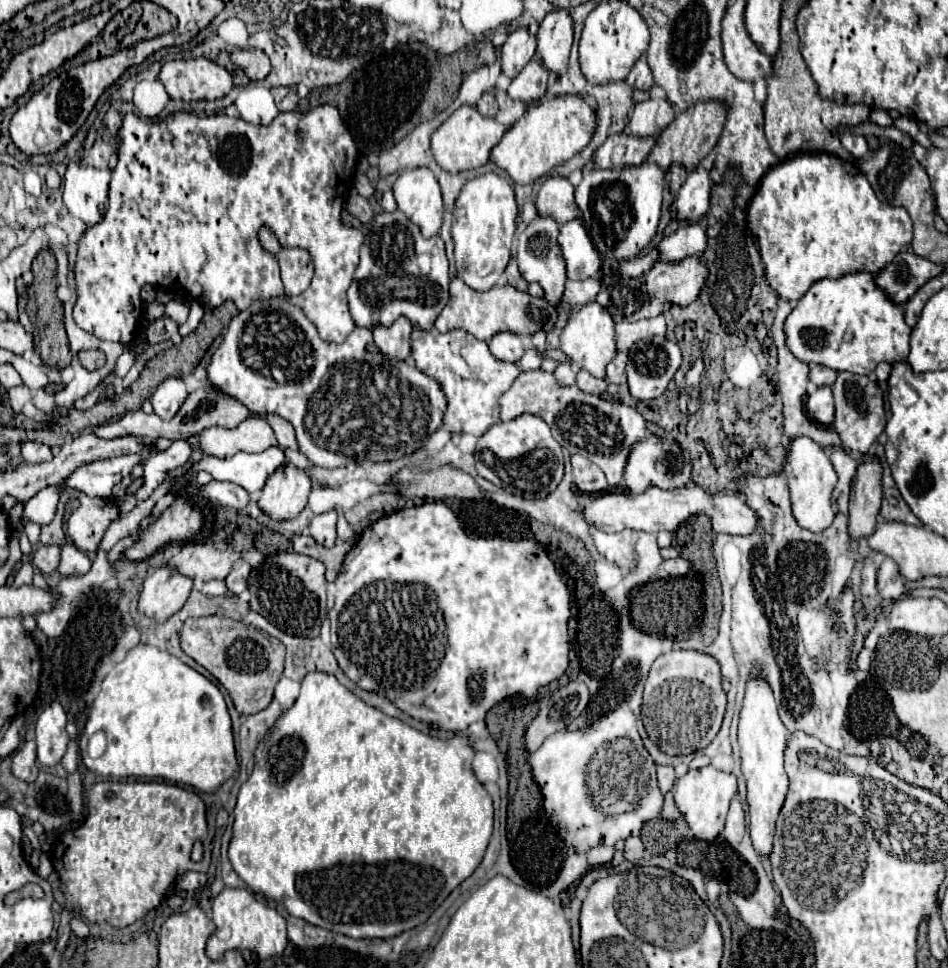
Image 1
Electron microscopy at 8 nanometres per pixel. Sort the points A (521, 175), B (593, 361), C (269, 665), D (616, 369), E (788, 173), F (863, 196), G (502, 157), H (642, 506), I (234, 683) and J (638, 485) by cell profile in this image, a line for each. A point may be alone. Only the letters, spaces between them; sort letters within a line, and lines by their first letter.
A G
B
C I
D
E F
H
J

